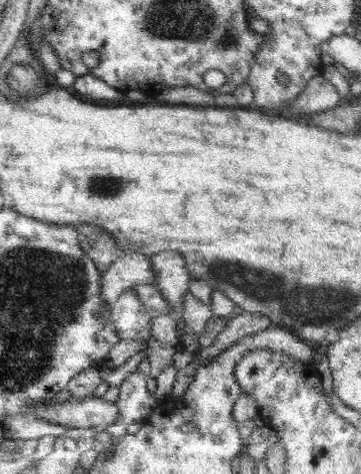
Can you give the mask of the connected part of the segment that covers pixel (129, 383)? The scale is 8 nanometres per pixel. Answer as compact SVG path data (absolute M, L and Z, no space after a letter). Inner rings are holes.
M139 370L122 381L118 397L116 404L119 406L119 417L113 425L105 428L111 434L111 445L127 434L129 424L146 420L158 405L147 388L147 379L143 379Z

